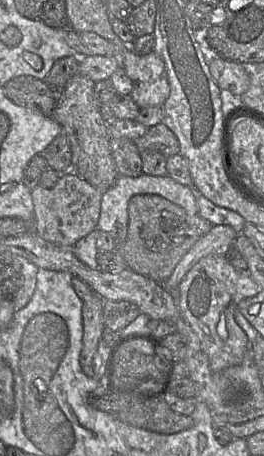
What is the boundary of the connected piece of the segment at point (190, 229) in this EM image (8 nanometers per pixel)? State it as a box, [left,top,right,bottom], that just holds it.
[123,194,213,284]

